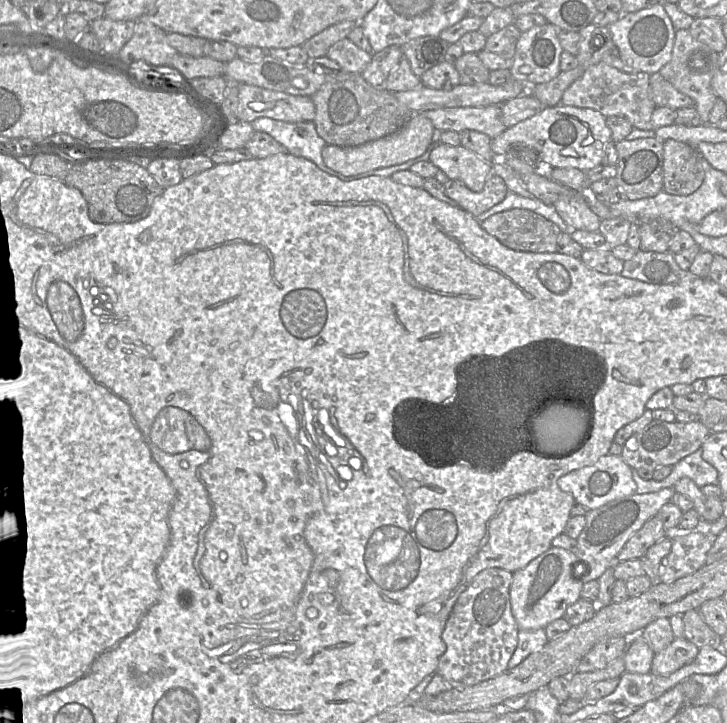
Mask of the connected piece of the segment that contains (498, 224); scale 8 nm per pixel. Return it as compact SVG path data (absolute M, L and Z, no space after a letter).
M528 209L505 210L485 219L481 227L505 247L522 252L557 252L560 228Z

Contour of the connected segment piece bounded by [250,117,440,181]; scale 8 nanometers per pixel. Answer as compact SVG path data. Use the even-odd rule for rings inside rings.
M260 117L255 120L253 120L250 123L255 129L255 131L260 131L260 132L265 132L272 136L276 141L278 141L284 148L285 152L288 152L292 155L298 156L298 157L303 157L306 158L313 163L315 163L321 170L324 172L337 177L338 179L342 181L352 181L352 180L358 180L362 179L364 177L369 177L369 176L381 176L381 177L390 177L393 173L401 170L409 170L412 165L414 165L417 162L420 161L429 161L429 156L431 151L440 143L431 143L427 150L425 151L424 154L421 156L408 160L402 164L397 164L389 167L384 167L384 168L377 168L375 170L369 170L364 173L356 174L356 175L351 175L351 176L344 176L331 168L329 168L323 161L322 158L322 149L325 147L327 144L323 138L321 138L315 128L314 121L303 121L303 122L296 122L296 123L291 123L291 122L284 122L280 120L275 120L267 117Z

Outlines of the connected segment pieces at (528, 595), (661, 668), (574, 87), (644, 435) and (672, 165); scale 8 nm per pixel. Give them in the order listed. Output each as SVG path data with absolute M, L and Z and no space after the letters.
M551 546L524 568L513 573L510 603L519 630L545 628L550 622L564 616L567 607L581 598L584 583L573 576L574 567L576 575L583 573L580 566L576 554L564 548Z
M675 638L665 649L655 653L651 665L654 675L669 675L691 663L697 656L699 648L683 638Z
M601 61L586 69L583 75L573 82L564 92L561 105L590 108L604 117L621 116L634 128L654 131L652 113L656 108L650 96L650 75L645 72L628 74Z
M653 419L626 440L621 457L629 467L636 470L640 468L655 470L661 466L673 466L684 457L697 451L710 433L711 431L700 420L666 422Z
M674 139L663 141L663 190L672 195L690 195L704 180L703 156L693 146Z

